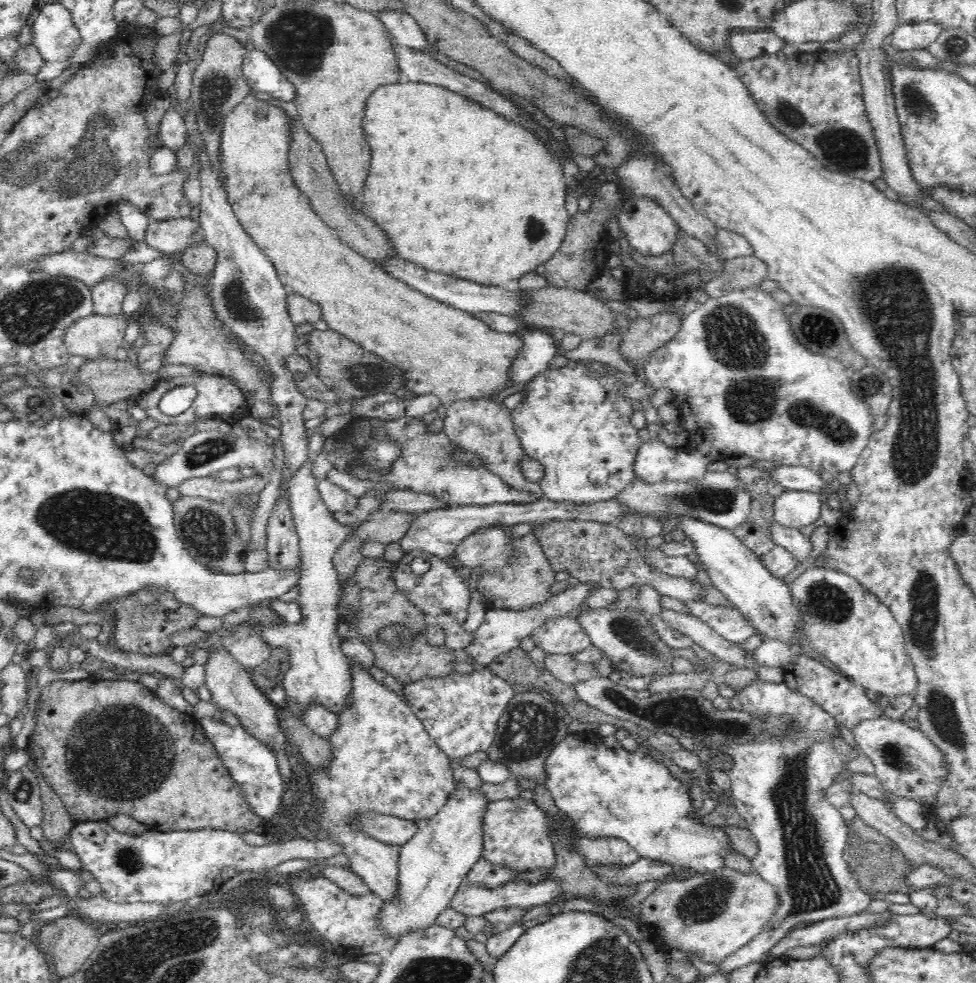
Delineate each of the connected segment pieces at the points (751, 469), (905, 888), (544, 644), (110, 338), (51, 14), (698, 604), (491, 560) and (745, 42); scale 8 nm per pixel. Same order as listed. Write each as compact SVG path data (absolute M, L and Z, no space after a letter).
M744 466L744 468L738 468L735 470L736 474L740 475L743 483L749 486L752 495L751 511L741 526L730 529L732 532L746 547L758 556L769 553L772 548L776 546L774 541L774 526L776 526L777 520L775 519L775 502L776 499L787 491L787 488L774 479L775 470L762 470L758 466Z
M856 832L849 834L849 840L842 852L844 863L848 865L852 879L857 883L857 888L868 895L876 894L907 894L914 892L914 888L908 884L909 874L914 872L916 866L902 852L899 844L893 840L890 844L880 844L875 841L862 839Z
M568 613L546 616L530 632L535 646L542 648L548 655L578 656L581 652L591 650L593 642L583 621L573 620Z
M96 313L84 316L73 321L64 333L64 346L71 355L84 356L86 358L97 358L102 356L113 356L114 350L124 346L127 340L125 332L129 321L123 315L100 315Z
M48 3L31 19L32 45L45 62L71 60L81 44L81 32L70 8L60 3Z
M696 601L686 605L691 614L730 642L742 644L756 635L757 628L738 609L709 604L706 601Z
M490 528L484 533L470 536L454 556L455 562L466 573L481 565L484 571L497 568L501 564L501 547L511 538L505 534L506 528Z
M772 30L740 31L731 40L732 50L734 50L736 57L740 60L756 59L760 56L778 54L786 44L792 44Z

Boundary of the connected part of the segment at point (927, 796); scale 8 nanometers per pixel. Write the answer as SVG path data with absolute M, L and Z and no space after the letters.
M880 717L862 722L853 732L861 750L874 764L874 774L886 783L892 794L929 806L938 800L940 789L951 778L947 753L922 729L911 728L900 720Z

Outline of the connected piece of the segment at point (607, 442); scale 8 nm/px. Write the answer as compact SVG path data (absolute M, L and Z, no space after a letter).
M570 360L569 363L559 369L549 369L548 371L541 372L536 375L527 386L529 392L527 399L520 404L517 408L512 409L512 417L514 417L514 425L516 426L516 433L522 441L524 451L529 458L538 460L547 469L544 480L538 482L542 487L544 498L550 500L569 500L570 502L598 502L600 500L608 500L622 490L630 480L633 479L635 473L633 472L634 460L638 451L638 446L641 445L641 440L638 436L637 430L631 425L631 409L630 402L626 397L623 397L621 392L622 388L618 387L618 383L622 381L628 382L628 379L619 374L618 369L610 368L612 377L608 377L605 381L594 381L582 365L576 365L576 362Z

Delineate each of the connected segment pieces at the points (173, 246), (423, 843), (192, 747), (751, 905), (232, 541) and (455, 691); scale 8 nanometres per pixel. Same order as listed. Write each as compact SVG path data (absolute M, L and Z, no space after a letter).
M191 215L162 220L151 219L144 242L169 257L186 250L193 236L198 233L204 236L201 222L199 218L192 218Z
M483 788L456 789L446 804L427 820L422 828L417 827L414 836L400 846L400 893L404 894L404 906L386 904L384 924L390 933L402 936L412 926L428 926L437 922L437 917L449 908L449 902L468 874L481 859L484 844L484 827L492 800Z
M90 678L78 680L78 682L54 680L40 690L35 714L36 725L24 749L30 756L30 760L33 760L34 764L38 766L40 774L44 776L44 781L50 785L52 791L64 803L70 819L72 819L72 826L86 821L106 821L107 818L112 818L116 814L128 814L128 816L135 818L138 822L160 832L203 831L210 829L230 831L242 835L245 832L259 830L263 826L262 818L252 810L252 807L248 806L240 787L236 786L236 781L234 781L224 761L220 758L215 744L208 740L208 737L203 733L203 728L199 727L199 711L191 714L178 711L178 709L164 703L156 695L155 691L148 690L139 681L132 682L123 679L114 681L113 679L101 680Z
M725 868L720 872L701 873L689 880L670 878L654 888L632 915L642 932L648 935L648 941L667 956L673 949L689 952L694 961L704 961L718 965L736 950L742 949L752 938L760 933L760 928L768 921L777 906L777 897L758 873L750 876Z
M182 496L173 503L177 536L196 562L214 573L239 575L247 572L248 544L244 542L244 538L236 528L236 520L230 506L192 496Z
M484 667L461 672L446 680L424 680L404 686L403 690L429 735L451 758L487 751L494 740L498 720L515 695L510 682Z

